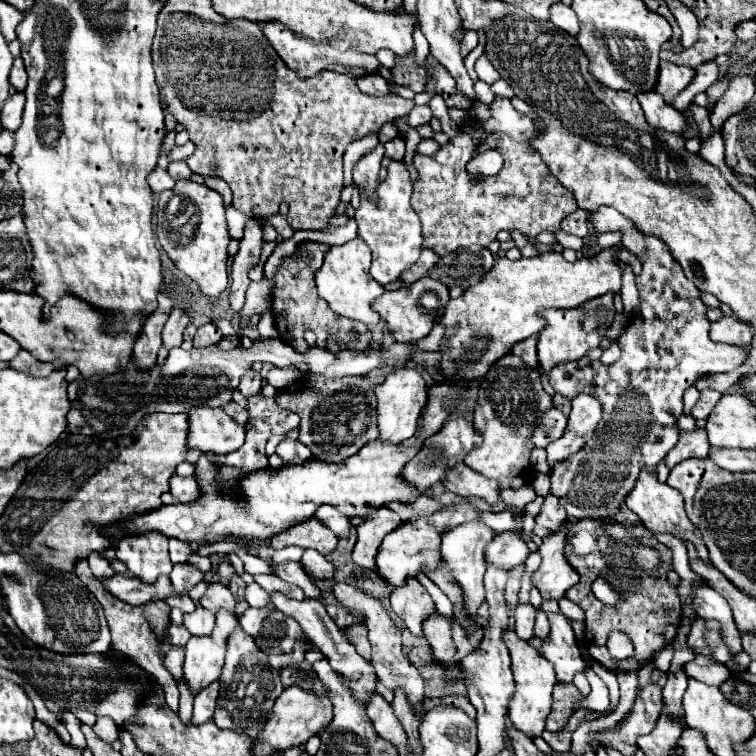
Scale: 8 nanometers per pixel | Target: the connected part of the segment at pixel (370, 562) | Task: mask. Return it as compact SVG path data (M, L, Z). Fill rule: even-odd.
M371 507L363 517L363 523L357 525L357 543L353 547L353 561L371 573L375 573L375 555L387 533L401 525L399 515L389 507Z

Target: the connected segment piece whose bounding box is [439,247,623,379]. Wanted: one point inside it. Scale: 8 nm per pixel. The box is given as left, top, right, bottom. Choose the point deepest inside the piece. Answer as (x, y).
(489, 318)

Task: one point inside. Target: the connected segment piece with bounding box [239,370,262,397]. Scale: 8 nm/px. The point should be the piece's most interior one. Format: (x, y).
(245, 388)

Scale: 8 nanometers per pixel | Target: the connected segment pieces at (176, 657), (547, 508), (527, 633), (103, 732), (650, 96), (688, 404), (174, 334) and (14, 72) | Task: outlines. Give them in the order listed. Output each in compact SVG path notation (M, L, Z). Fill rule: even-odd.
M171 649L165 655L165 665L171 671L171 675L175 679L183 679L183 669L181 669L181 661L183 661L183 651L181 649Z
M548 494L545 497L545 505L543 505L543 511L537 515L535 523L541 525L541 527L546 527L551 530L559 529L561 521L566 521L568 515L561 507L559 500L553 494Z
M531 603L527 605L519 605L515 611L513 611L513 617L515 617L515 633L525 639L525 641L531 641L535 635L533 635L533 625L535 625L535 607Z
M99 717L97 723L93 725L93 729L95 729L95 733L99 733L99 737L103 741L109 741L109 743L117 741L119 733L121 733L121 727L113 719L109 719L109 717Z
M655 91L637 93L637 99L645 111L645 119L649 125L661 127L661 129L673 131L673 133L683 133L683 129L685 129L683 115L675 107L667 105L659 93L655 93Z
M689 387L689 389L685 391L685 409L683 409L683 413L685 413L685 415L691 415L693 407L697 405L697 401L699 401L699 391L697 391L695 387Z
M175 307L169 315L169 321L163 327L163 345L167 349L179 347L183 341L183 331L191 323L191 315L179 307Z
M17 57L15 63L13 63L13 69L11 69L11 85L17 91L23 91L25 85L27 85L27 71L25 71L25 65L23 65L23 59L21 57Z

